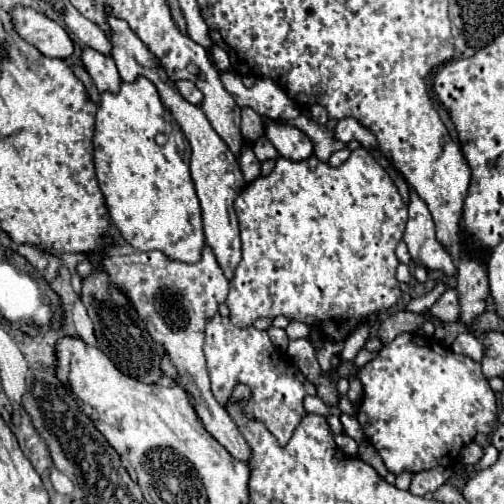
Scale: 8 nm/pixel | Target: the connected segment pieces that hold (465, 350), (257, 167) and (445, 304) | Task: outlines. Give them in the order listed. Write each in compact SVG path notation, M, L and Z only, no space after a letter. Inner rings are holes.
M465 332L457 336L451 345L451 350L469 356L476 362L481 362L484 356L484 346L471 333Z
M245 144L241 154L239 154L239 166L241 166L241 172L245 176L245 182L253 182L259 174L261 174L261 162L255 158L253 150Z
M455 288L447 290L429 310L435 318L443 320L443 322L453 322L459 316L459 292Z

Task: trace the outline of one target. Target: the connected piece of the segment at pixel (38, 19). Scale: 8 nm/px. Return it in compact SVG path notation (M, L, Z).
M17 6L13 12L15 30L21 38L37 46L49 58L69 58L73 54L73 40L63 26L33 8Z

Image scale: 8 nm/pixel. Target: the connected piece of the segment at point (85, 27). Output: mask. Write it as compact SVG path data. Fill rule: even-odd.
M63 6L63 22L85 46L105 56L111 54L111 40L107 38L107 34L97 24L83 18L73 6Z

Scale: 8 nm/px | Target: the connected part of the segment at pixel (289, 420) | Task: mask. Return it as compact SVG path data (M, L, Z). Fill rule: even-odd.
M215 316L205 326L205 358L211 378L211 390L221 406L227 404L237 382L251 388L251 400L245 404L243 412L251 418L265 422L269 432L277 438L281 446L287 444L293 430L305 416L303 398L307 394L317 394L315 386L299 372L299 368L287 359L277 348L273 348L267 332L259 332L253 326L237 328L229 318Z

